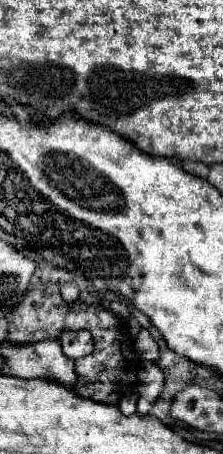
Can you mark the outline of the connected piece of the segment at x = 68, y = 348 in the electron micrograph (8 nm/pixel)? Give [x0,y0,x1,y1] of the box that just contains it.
[58,330,94,360]

